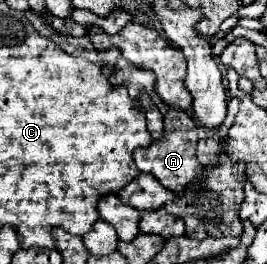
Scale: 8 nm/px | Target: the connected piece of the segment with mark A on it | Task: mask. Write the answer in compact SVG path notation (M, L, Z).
M171 108L163 116L163 138L155 140L147 148L137 148L133 152L133 160L141 172L153 174L163 186L167 186L171 192L179 194L185 184L199 178L203 172L203 166L195 160L195 144L199 140L199 124L191 118L191 114Z

